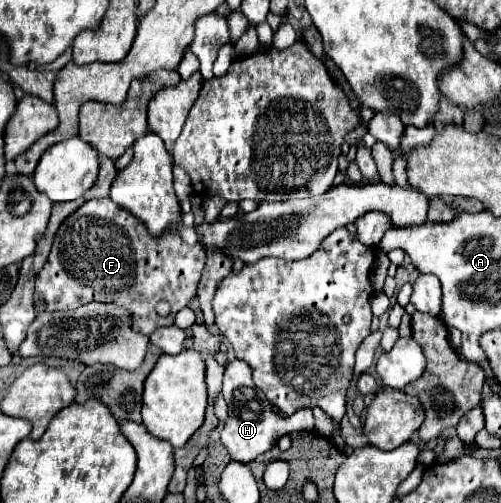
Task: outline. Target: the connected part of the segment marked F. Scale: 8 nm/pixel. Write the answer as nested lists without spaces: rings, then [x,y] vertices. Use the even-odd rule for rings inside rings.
[[[109,197],[91,199],[83,203],[75,213],[71,213],[59,227],[49,259],[35,279],[35,301],[45,301],[45,311],[71,311],[79,305],[99,301],[99,303],[117,303],[125,307],[131,315],[131,329],[151,335],[157,327],[173,325],[173,319],[179,309],[187,307],[189,301],[197,295],[197,285],[205,267],[205,247],[203,243],[187,245],[177,231],[167,231],[155,239],[139,219],[127,215],[127,211],[115,207]],[[159,301],[171,303],[171,313],[159,317],[155,305]]]

